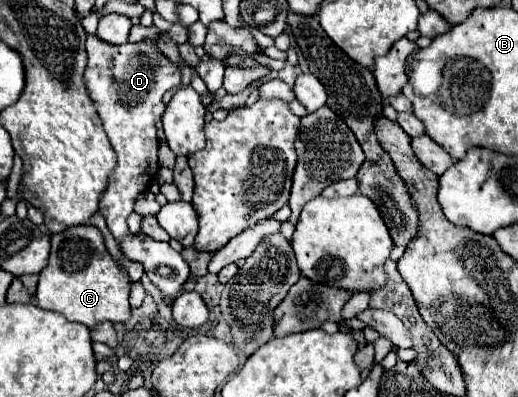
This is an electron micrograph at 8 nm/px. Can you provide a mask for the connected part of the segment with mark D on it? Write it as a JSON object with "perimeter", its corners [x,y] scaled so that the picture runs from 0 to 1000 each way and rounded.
{"perimeter":[[[181,86],[166,101],[170,166],[162,181],[162,212],[181,257],[189,292],[197,302],[201,332],[224,383],[224,423],[208,443],[208,469],[193,499],[193,534],[224,605],[247,584],[243,549],[259,534],[263,494],[282,484],[305,433],[305,348],[297,307],[313,297],[317,262],[313,242],[336,217],[347,217],[347,171],[328,156],[297,101],[278,101],[270,111],[197,111]]]}

